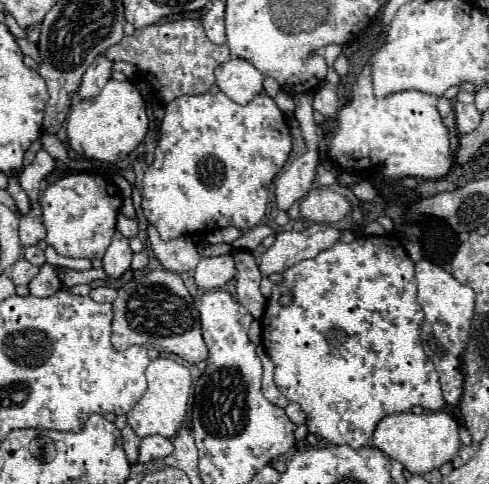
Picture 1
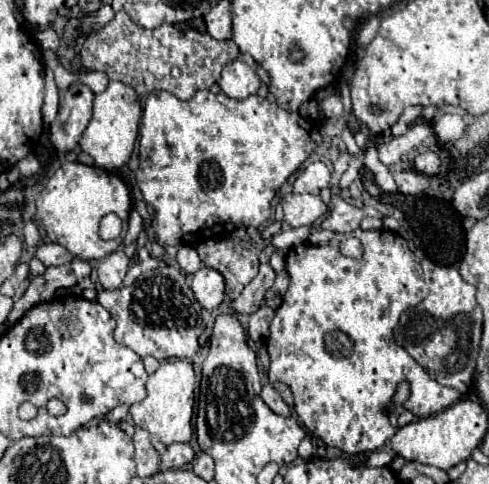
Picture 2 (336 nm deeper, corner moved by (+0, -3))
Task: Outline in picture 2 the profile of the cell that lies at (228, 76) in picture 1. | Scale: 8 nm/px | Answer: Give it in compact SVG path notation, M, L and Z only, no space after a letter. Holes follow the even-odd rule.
M235 59L223 67L219 87L231 99L247 99L249 95L257 93L261 79L255 67L249 67L245 61Z

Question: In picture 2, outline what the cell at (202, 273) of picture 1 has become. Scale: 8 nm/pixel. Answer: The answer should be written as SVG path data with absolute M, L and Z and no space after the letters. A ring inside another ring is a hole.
M201 267L195 275L193 275L193 293L195 299L209 311L215 311L225 295L225 283L223 283L223 275L219 275L219 271L211 269L211 267Z

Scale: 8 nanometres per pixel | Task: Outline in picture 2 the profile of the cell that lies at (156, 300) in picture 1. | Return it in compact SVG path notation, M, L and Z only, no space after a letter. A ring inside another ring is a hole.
M167 265L143 273L131 287L115 291L99 291L97 301L115 317L115 341L133 349L139 357L153 355L155 359L193 359L199 349L201 313L187 277L179 267Z

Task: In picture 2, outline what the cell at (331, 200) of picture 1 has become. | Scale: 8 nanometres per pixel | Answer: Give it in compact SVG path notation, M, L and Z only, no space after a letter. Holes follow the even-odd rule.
M289 193L287 197L283 197L281 201L283 211L285 211L285 221L291 227L303 227L303 225L313 225L317 219L325 217L325 213L329 213L329 205L325 205L321 201L319 195L311 195L311 193Z

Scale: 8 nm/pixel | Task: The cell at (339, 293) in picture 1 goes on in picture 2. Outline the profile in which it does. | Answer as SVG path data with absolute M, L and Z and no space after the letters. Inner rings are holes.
M359 231L363 243L363 257L351 259L339 253L339 237L329 245L317 247L301 243L293 247L285 259L285 269L289 273L289 289L283 295L281 307L275 311L271 321L271 335L267 341L267 351L271 357L269 381L285 383L295 399L295 411L303 425L325 445L337 447L347 455L379 451L387 439L397 431L399 411L413 411L415 417L435 415L461 399L461 393L435 383L403 347L395 343L393 329L399 323L399 315L421 303L427 297L429 287L423 281L421 265L415 261L413 251L407 241L393 231ZM407 381L411 395L407 403L389 411L391 399L399 383Z

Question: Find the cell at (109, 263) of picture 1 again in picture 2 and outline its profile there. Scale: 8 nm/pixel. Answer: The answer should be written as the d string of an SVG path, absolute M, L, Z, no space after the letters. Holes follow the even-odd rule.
M123 249L113 251L105 259L99 261L97 279L105 289L119 289L129 267L130 258L123 253Z

